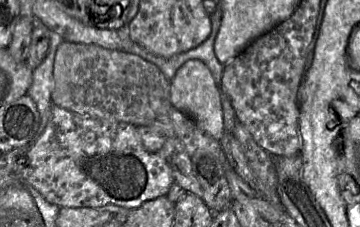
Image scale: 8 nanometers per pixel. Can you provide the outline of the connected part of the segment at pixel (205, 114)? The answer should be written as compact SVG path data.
M188 60L177 70L170 85L170 100L174 108L193 119L205 134L216 140L222 138L225 131L219 87L210 69L203 61Z

